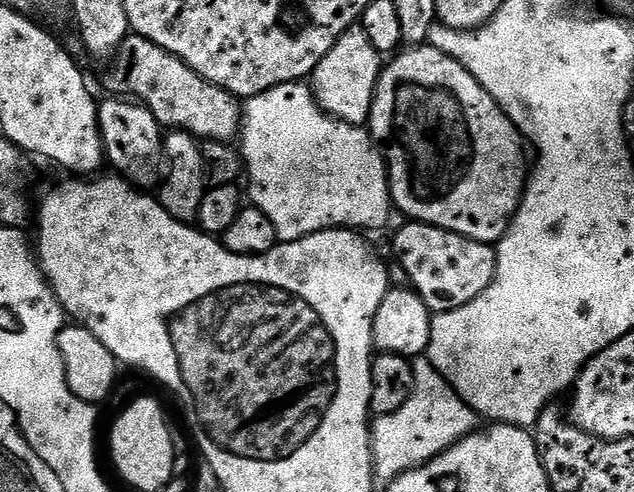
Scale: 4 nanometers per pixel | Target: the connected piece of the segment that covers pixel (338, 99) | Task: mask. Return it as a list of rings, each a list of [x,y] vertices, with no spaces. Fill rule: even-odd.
[[[359,26],[348,28],[321,59],[319,66],[315,66],[311,87],[317,105],[326,116],[333,116],[336,120],[358,126],[368,125],[382,67],[382,53],[371,46],[371,38],[367,38],[367,34]]]

